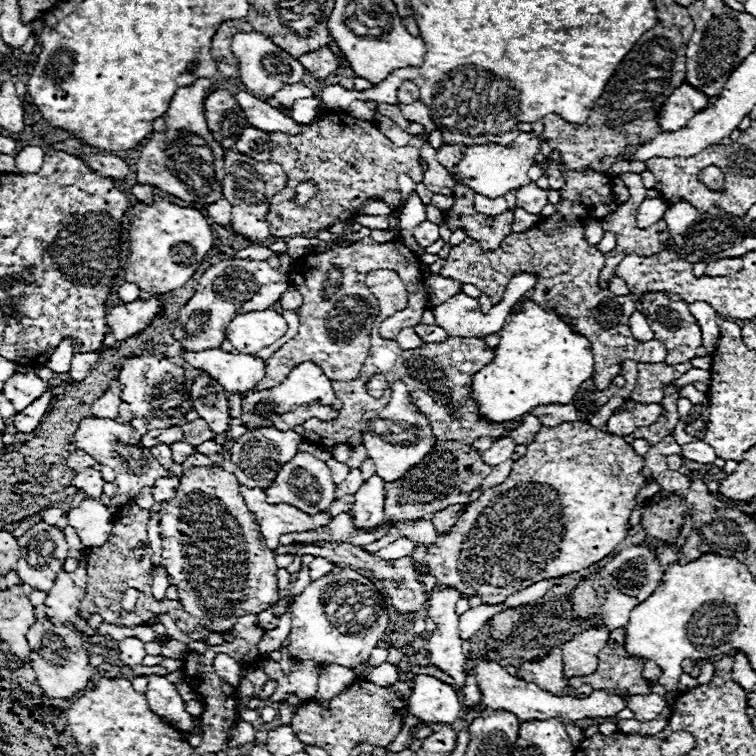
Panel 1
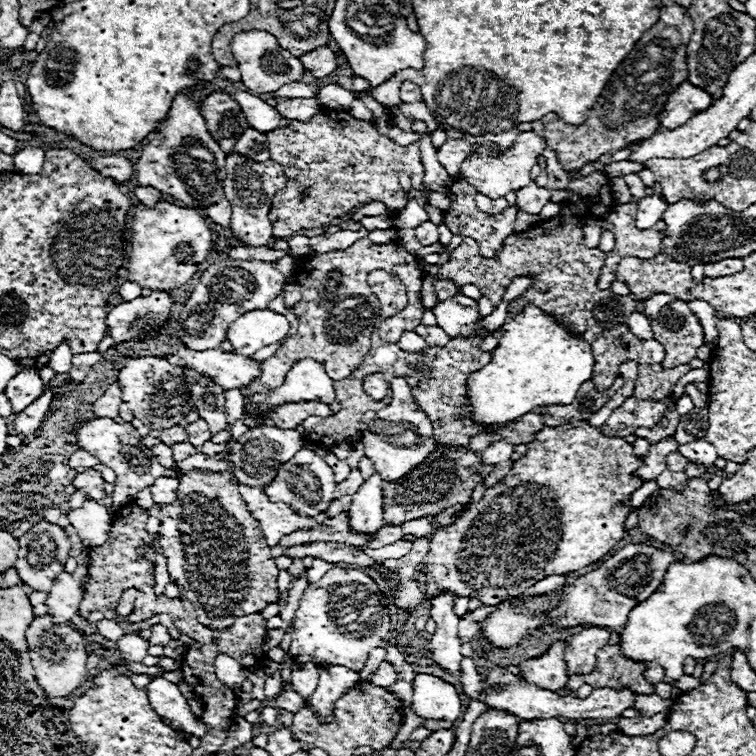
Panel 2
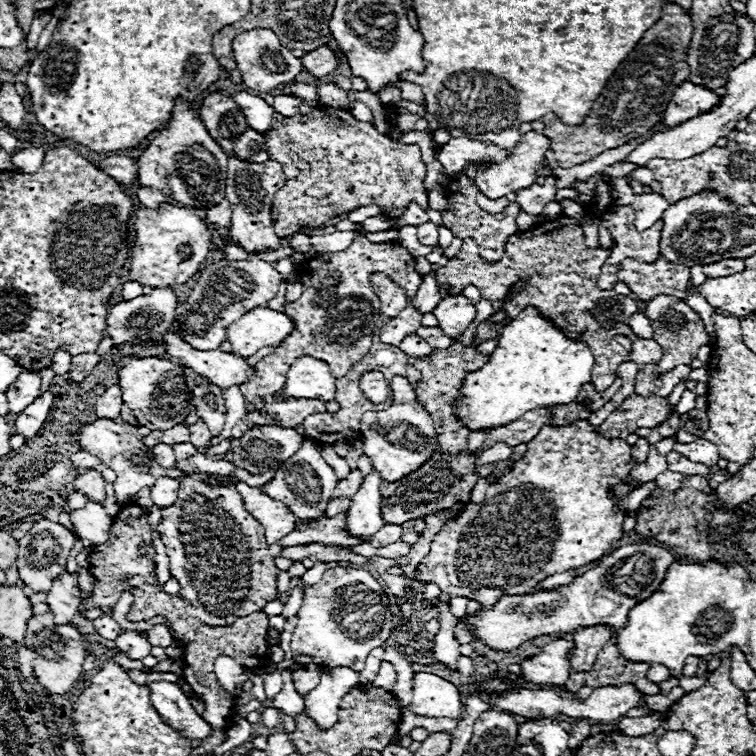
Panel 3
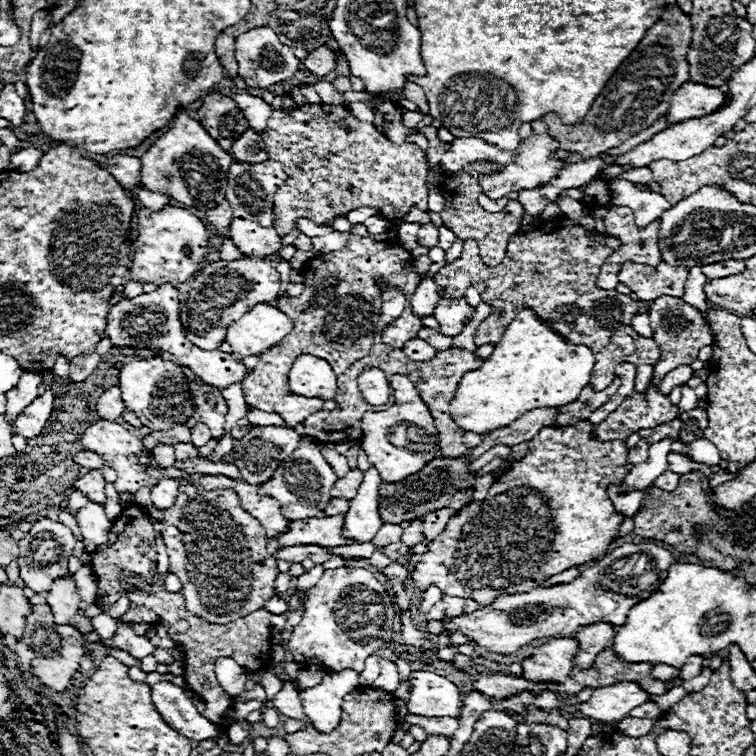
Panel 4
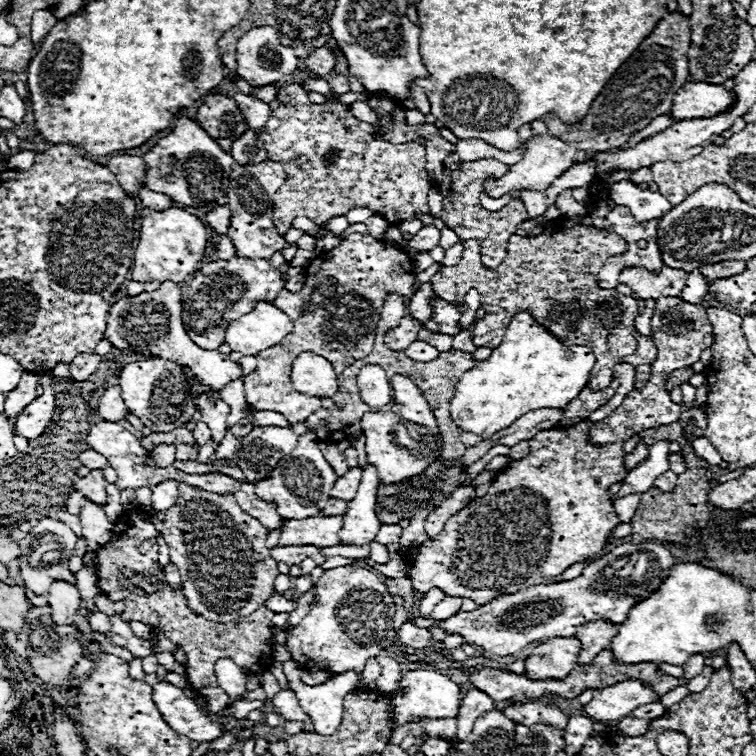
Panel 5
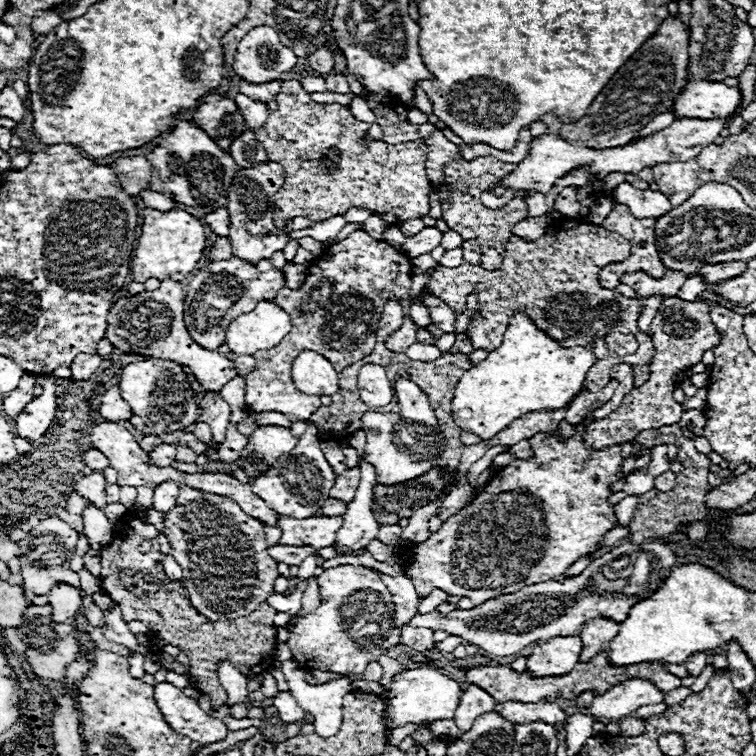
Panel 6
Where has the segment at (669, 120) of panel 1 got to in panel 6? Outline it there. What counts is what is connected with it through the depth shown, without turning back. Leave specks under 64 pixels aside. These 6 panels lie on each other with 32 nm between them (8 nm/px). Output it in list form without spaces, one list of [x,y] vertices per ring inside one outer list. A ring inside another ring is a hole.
[[[690,80],[676,96],[676,118],[726,118],[740,104],[738,88],[728,88],[724,82]]]

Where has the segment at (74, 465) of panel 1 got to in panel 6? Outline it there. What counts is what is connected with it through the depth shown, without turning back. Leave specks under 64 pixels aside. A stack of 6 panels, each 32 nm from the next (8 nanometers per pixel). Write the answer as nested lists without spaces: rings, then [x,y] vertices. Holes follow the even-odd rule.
[[[90,448],[90,450],[86,450],[84,454],[82,454],[82,460],[84,460],[84,464],[88,466],[88,468],[92,468],[92,470],[104,470],[106,466],[110,466],[108,464],[108,458],[104,458],[98,450],[94,450],[94,448]]]

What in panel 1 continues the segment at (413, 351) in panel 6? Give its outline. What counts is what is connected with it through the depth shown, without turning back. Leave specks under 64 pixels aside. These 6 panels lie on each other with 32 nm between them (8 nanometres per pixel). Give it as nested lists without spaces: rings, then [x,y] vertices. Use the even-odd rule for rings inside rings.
[[[404,328],[404,330],[396,336],[396,342],[400,344],[402,350],[414,350],[414,348],[418,348],[418,346],[422,344],[422,340],[414,334],[412,328]]]

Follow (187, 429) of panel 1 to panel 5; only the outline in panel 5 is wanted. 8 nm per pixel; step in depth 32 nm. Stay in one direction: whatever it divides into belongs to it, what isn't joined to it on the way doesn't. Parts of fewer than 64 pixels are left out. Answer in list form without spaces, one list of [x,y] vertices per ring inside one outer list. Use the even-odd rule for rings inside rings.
[[[198,422],[198,424],[196,424],[196,428],[192,430],[192,436],[194,436],[196,444],[200,444],[200,446],[212,440],[212,434],[210,434],[210,428],[208,428],[208,426],[204,424],[204,422]]]

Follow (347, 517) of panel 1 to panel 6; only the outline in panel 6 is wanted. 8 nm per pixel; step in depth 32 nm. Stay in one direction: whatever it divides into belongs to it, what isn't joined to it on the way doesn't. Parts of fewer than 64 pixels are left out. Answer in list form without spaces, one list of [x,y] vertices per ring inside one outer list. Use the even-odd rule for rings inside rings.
[[[280,516],[278,526],[282,530],[280,544],[316,546],[316,550],[320,550],[336,544],[336,532],[342,526],[342,516],[312,516],[304,520]]]

